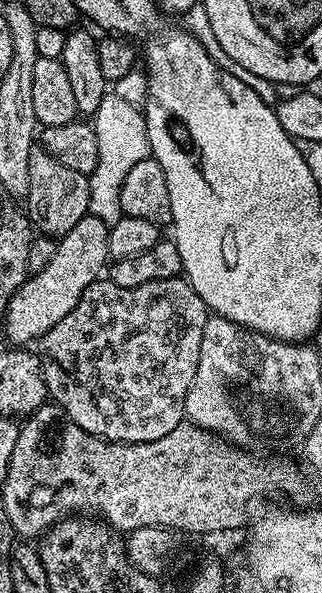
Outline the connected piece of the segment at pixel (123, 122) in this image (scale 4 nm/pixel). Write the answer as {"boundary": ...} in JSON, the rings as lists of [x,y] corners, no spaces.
{"boundary":[[[108,92],[91,118],[91,125],[97,134],[98,158],[97,166],[88,177],[90,182],[88,213],[101,218],[110,226],[116,224],[122,216],[120,194],[125,174],[150,155],[147,120],[140,109],[127,104],[113,92]]]}

